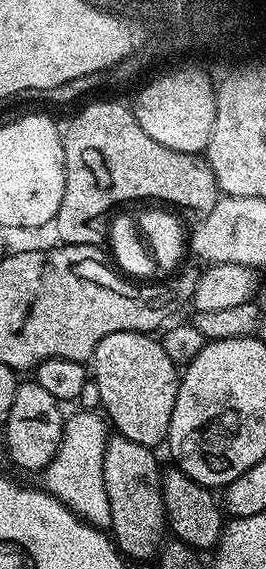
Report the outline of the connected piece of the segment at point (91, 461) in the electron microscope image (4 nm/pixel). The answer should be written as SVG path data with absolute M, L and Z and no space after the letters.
M76 411L76 416L68 415L63 426L63 441L49 466L41 473L42 487L56 496L69 510L73 510L87 523L96 528L110 529L109 494L105 494L103 481L102 451L91 452L91 424L99 420L98 411Z

